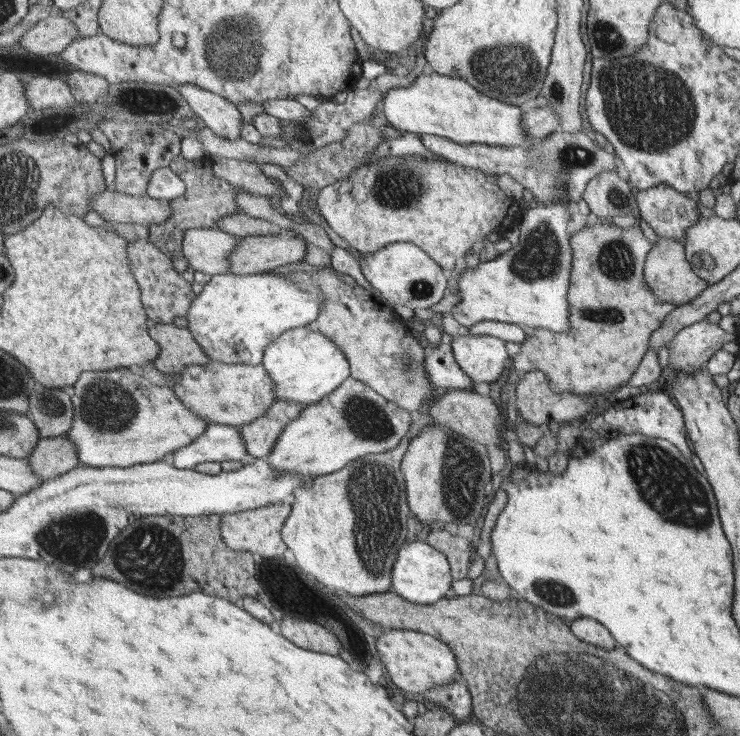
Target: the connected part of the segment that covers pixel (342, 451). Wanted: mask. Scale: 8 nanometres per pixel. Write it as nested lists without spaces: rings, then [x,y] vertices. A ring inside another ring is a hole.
[[[350,377],[333,393],[312,404],[301,416],[289,422],[273,452],[265,459],[276,476],[292,472],[318,478],[337,472],[348,466],[349,462],[368,454],[396,449],[412,428],[410,423],[409,412],[404,407],[389,402],[373,387]]]

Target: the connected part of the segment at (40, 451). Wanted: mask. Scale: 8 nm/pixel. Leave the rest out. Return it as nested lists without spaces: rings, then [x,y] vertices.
[[[69,434],[40,438],[37,448],[25,459],[32,472],[45,481],[64,475],[78,466],[78,449]]]

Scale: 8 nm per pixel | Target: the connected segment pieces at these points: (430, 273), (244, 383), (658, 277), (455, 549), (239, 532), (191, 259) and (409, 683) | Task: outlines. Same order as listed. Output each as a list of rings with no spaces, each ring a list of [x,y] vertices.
[[[411,242],[387,244],[376,252],[361,253],[362,274],[375,288],[375,294],[390,306],[402,305],[416,310],[438,304],[446,294],[446,276],[438,262],[425,250]]]
[[[210,360],[206,365],[191,365],[180,374],[169,376],[176,398],[194,413],[205,418],[209,424],[240,427],[265,416],[274,402],[275,384],[264,366],[246,364],[225,365]]]
[[[658,236],[656,245],[653,245],[650,256],[645,265],[645,278],[650,290],[663,301],[674,303],[676,306],[692,302],[701,292],[709,287],[709,282],[698,277],[685,257],[683,242],[674,238]]]
[[[438,527],[427,530],[421,538],[446,555],[451,566],[453,580],[468,576],[470,558],[472,558],[471,540],[455,534],[445,533]]]
[[[275,503],[261,508],[245,510],[245,512],[232,512],[221,515],[219,529],[226,541],[234,550],[250,550],[257,552],[267,560],[272,557],[282,557],[286,552],[287,544],[283,540],[282,530],[287,518],[291,516],[293,506],[287,503]]]
[[[192,228],[183,236],[183,256],[196,271],[220,275],[231,270],[229,256],[237,250],[237,244],[238,236],[219,228]]]
[[[387,629],[376,633],[376,649],[388,676],[402,691],[425,694],[435,686],[451,684],[461,674],[455,652],[439,638],[414,630]]]

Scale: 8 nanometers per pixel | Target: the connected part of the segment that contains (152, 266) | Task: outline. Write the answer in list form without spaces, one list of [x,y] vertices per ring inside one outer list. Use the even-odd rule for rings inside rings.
[[[146,239],[129,241],[127,255],[130,268],[141,290],[141,299],[147,318],[154,324],[168,324],[178,316],[186,317],[197,295],[192,291],[191,283],[174,268],[171,258]]]

